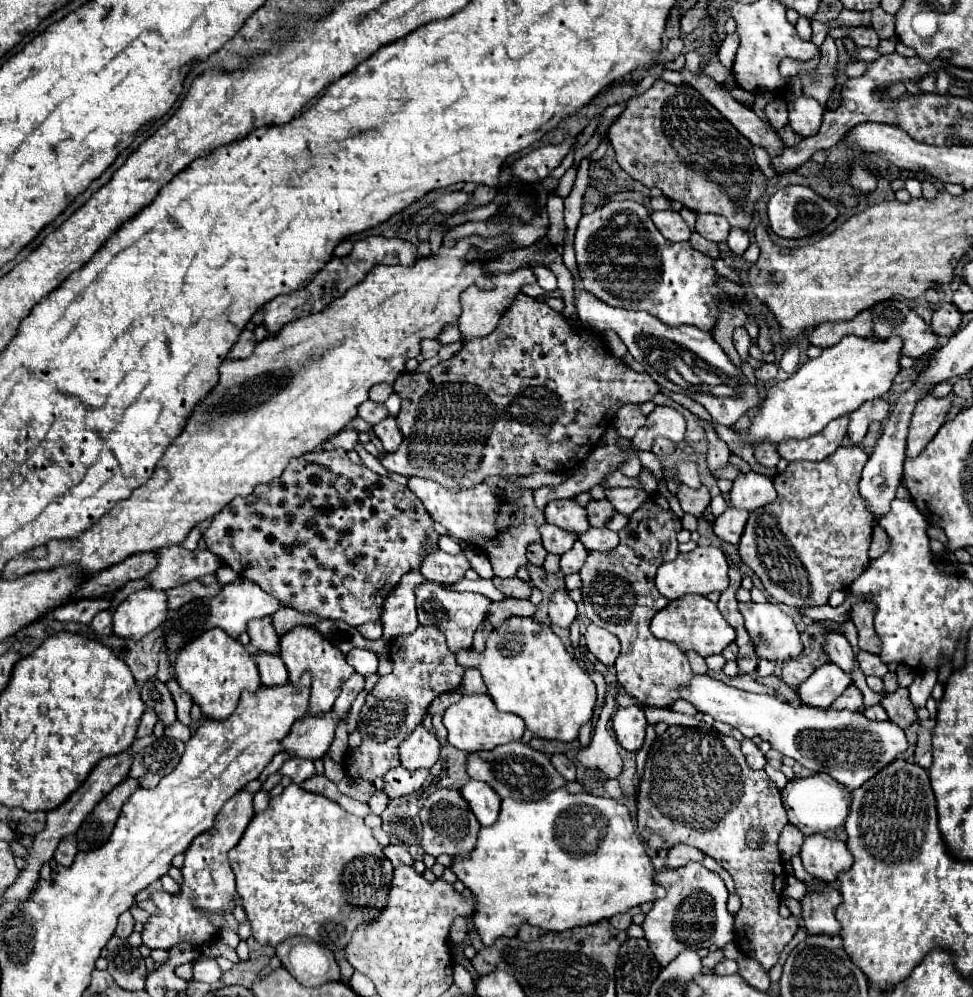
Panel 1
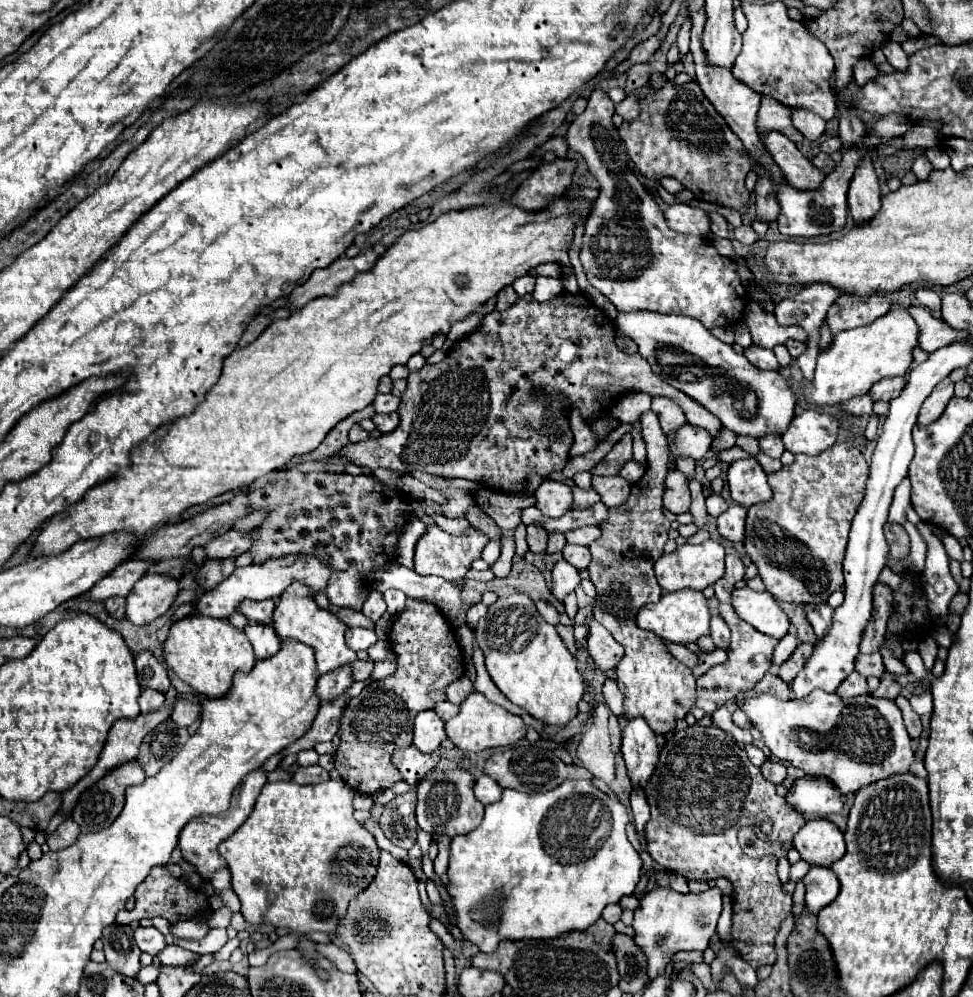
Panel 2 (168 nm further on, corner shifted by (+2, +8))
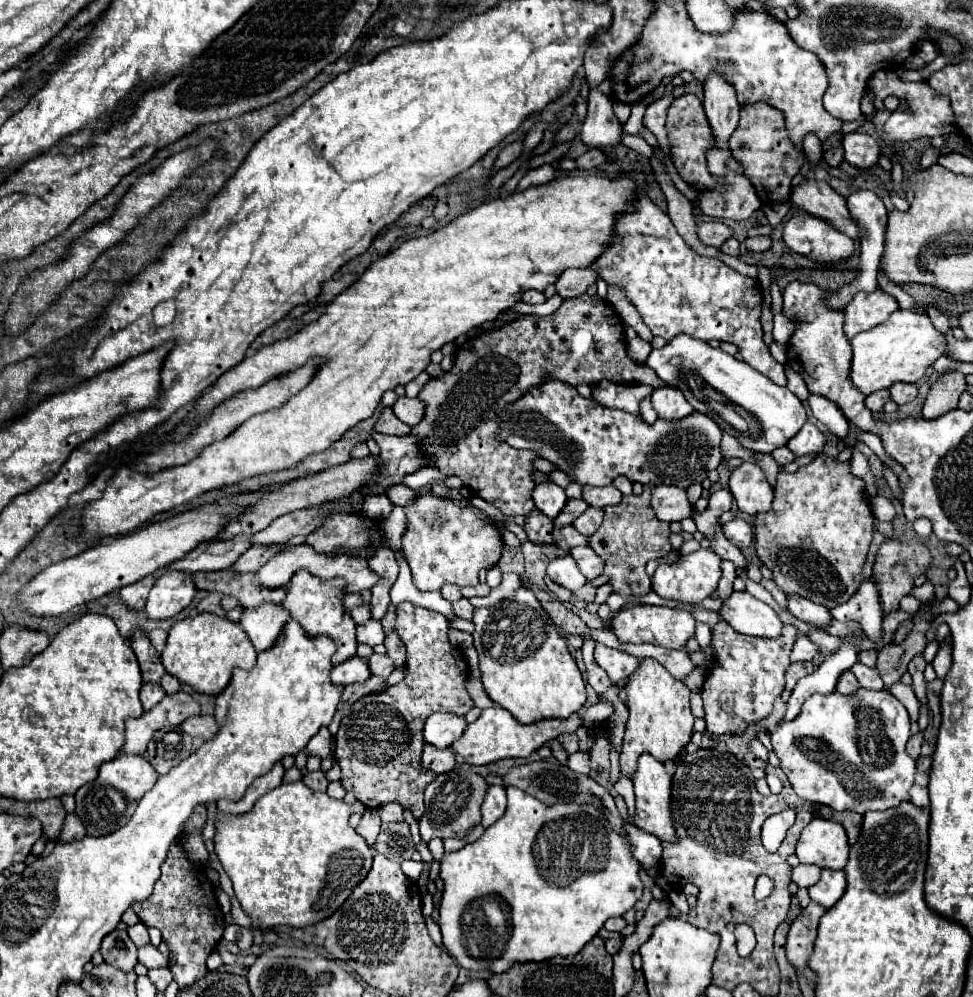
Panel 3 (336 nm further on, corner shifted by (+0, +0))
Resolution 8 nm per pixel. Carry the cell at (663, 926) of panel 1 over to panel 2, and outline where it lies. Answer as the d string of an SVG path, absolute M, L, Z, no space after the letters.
M655 887L641 899L639 909L635 909L633 929L635 943L647 957L647 975L653 981L657 975L663 975L671 957L679 951L705 951L709 947L709 939L715 933L717 919L721 915L721 891L709 889L705 893L675 893L671 889Z

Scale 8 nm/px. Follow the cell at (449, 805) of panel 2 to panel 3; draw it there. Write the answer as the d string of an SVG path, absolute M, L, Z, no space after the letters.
M455 767L449 773L437 775L433 783L425 789L425 815L419 819L419 831L421 839L427 843L435 837L447 839L447 837L457 837L457 839L467 839L467 835L481 823L481 803L487 791L487 783L481 775L467 771L463 767Z

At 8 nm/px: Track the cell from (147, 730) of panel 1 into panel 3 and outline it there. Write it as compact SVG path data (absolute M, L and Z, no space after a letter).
M145 683L145 685L141 687L143 711L151 711L163 697L165 697L165 691L163 691L159 685L149 685L149 683Z

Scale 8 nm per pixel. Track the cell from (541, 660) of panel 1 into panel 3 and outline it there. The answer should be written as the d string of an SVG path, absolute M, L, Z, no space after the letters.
M521 587L513 597L503 599L493 607L477 609L473 615L473 623L475 623L473 639L475 649L479 653L479 669L485 693L503 709L507 709L517 721L527 725L543 719L567 719L583 707L587 695L577 663L571 657L565 639L557 633L555 623L541 609L539 601L529 589Z

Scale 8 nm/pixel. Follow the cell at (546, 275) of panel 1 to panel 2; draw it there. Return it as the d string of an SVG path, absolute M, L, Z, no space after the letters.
M537 277L537 285L533 291L535 301L551 301L563 291L563 283L559 279L549 279L549 277Z

